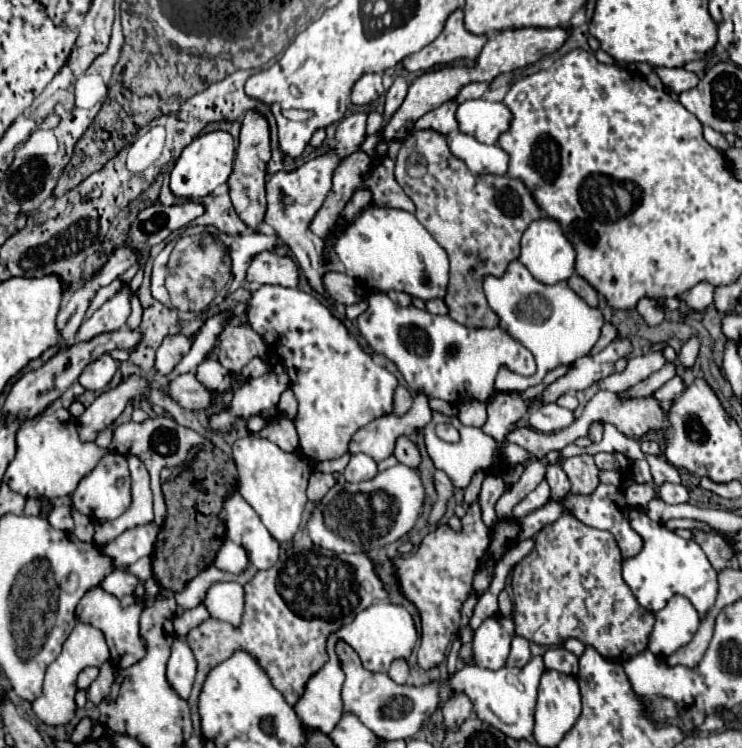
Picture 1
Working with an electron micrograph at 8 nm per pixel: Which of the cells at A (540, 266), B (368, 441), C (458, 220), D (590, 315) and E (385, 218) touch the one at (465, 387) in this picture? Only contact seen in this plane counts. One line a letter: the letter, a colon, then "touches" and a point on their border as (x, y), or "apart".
A: apart
B: touches (423, 393)
C: touches (470, 326)
D: touches (512, 369)
E: touches (377, 290)

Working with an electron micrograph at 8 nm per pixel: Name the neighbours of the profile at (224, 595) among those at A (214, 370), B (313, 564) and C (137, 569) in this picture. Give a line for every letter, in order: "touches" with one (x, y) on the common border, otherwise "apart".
A: apart
B: touches (242, 613)
C: apart

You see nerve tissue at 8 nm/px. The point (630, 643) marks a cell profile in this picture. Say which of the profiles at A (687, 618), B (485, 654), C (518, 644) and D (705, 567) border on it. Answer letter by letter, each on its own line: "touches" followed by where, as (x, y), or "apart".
A: touches (651, 630)
B: touches (514, 624)
C: touches (522, 636)
D: touches (631, 590)

